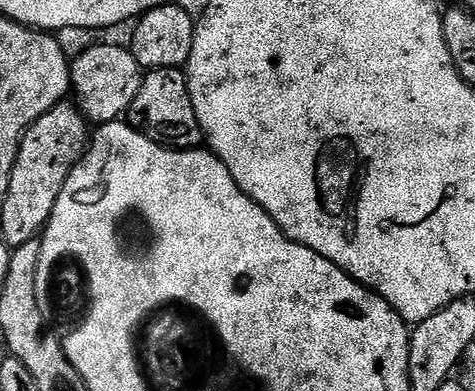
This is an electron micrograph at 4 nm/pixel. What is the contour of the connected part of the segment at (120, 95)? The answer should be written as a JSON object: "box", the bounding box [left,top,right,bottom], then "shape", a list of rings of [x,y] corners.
{"box":[71,46,143,124],"shape":[[[91,46],[71,62],[71,90],[84,118],[91,124],[118,122],[130,111],[133,96],[143,83],[143,67],[137,64],[130,49],[123,46]]]}

